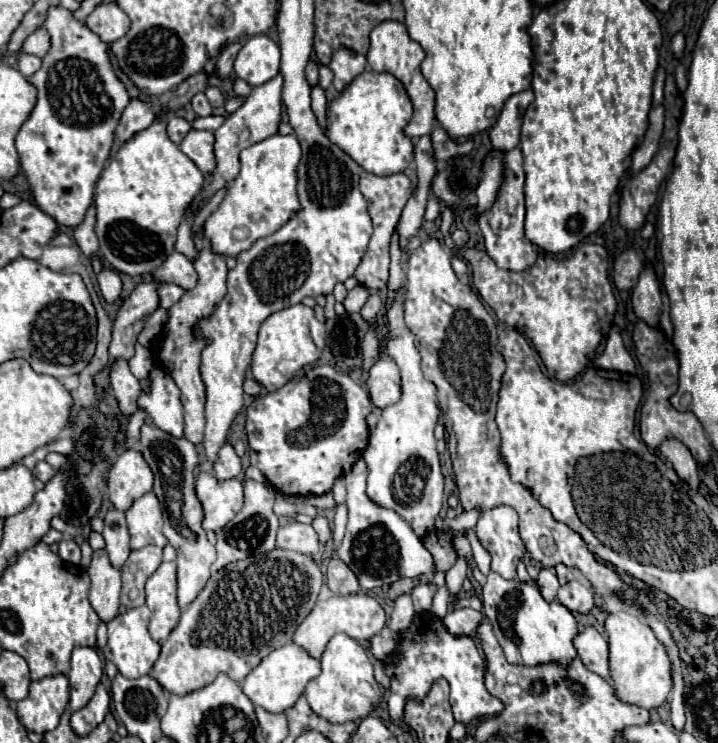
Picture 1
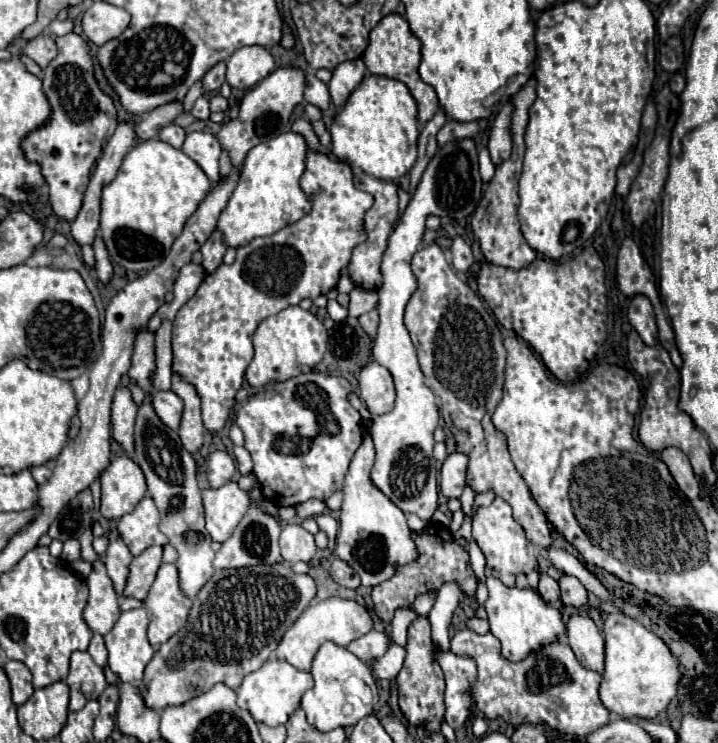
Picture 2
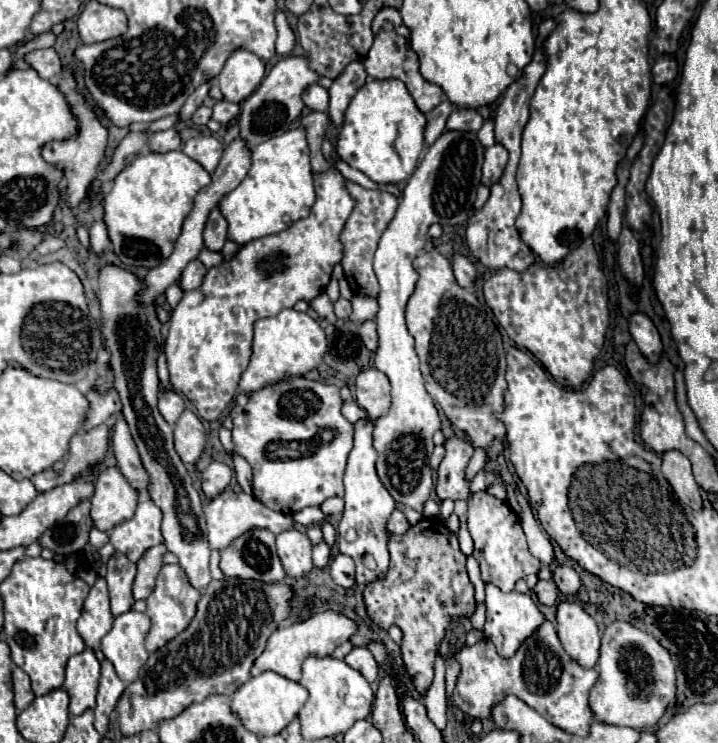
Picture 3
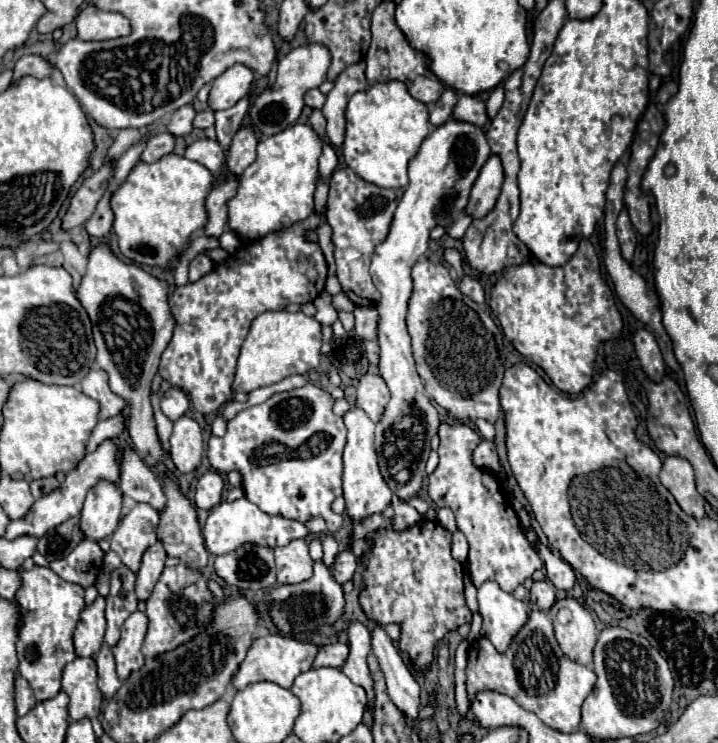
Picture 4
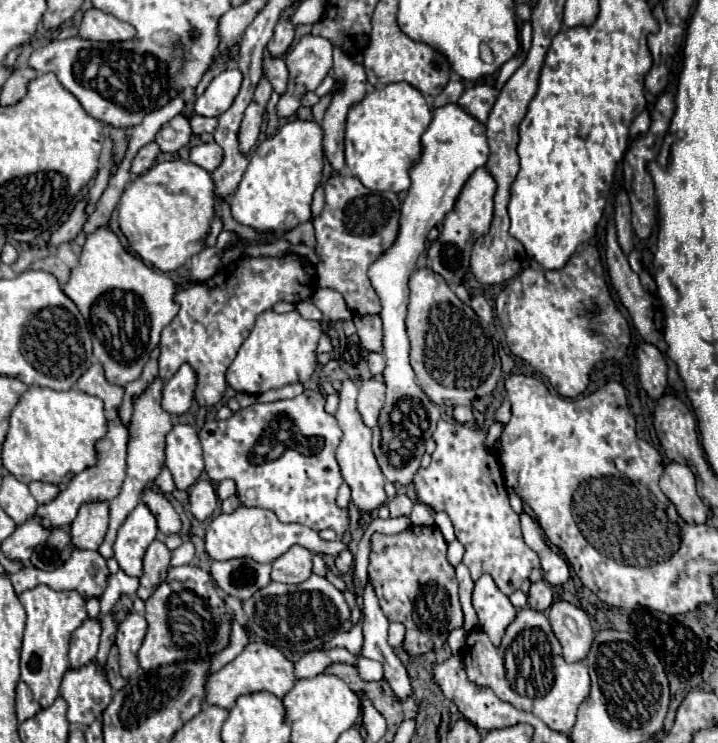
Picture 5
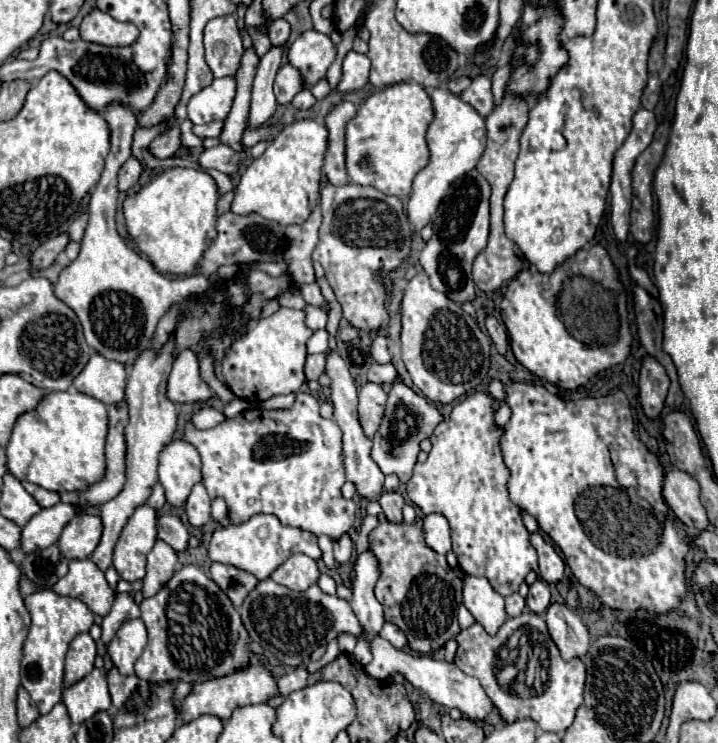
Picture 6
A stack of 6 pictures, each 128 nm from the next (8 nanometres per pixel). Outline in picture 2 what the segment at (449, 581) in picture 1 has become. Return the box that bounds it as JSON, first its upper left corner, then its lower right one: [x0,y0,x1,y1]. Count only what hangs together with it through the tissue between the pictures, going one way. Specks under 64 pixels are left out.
[428,582,460,650]

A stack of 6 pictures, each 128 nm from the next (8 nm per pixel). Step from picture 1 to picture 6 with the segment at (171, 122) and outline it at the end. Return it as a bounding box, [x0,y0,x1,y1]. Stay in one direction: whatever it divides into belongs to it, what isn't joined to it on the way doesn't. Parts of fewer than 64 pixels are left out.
[118,158,142,192]

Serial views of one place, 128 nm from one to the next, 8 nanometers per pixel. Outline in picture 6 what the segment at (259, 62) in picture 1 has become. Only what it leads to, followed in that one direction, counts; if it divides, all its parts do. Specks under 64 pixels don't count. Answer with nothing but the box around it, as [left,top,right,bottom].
[188,78,236,124]

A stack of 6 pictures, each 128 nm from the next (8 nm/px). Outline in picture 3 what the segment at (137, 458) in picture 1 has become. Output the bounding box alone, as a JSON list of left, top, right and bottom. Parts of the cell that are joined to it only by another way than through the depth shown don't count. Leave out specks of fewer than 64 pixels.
[90,466,138,532]

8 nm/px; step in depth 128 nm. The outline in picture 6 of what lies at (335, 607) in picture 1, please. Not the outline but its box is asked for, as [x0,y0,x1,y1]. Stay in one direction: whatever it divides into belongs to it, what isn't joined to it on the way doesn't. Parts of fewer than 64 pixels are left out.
[176,664,278,724]

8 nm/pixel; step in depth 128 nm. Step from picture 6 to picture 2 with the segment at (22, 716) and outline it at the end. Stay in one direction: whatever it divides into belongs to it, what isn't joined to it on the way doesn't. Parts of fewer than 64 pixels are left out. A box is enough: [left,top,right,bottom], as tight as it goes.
[4,660,34,706]

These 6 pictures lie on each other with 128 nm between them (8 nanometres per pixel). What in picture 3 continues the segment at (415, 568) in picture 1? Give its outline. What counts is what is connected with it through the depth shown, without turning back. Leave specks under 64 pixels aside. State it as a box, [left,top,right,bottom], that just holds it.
[338,418,396,586]

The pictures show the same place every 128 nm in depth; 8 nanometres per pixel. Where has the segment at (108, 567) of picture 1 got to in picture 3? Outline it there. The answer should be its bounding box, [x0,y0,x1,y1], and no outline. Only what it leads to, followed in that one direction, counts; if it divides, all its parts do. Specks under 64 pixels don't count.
[78,578,114,652]

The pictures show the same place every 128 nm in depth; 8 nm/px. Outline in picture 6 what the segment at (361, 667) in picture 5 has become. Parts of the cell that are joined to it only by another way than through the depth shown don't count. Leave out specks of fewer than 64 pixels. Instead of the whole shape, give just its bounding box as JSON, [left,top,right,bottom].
[366,636,502,726]

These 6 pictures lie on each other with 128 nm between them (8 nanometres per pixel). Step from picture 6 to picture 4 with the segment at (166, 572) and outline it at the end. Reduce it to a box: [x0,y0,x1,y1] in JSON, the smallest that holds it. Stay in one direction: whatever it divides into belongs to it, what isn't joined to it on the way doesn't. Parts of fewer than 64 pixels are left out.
[136,542,166,600]

